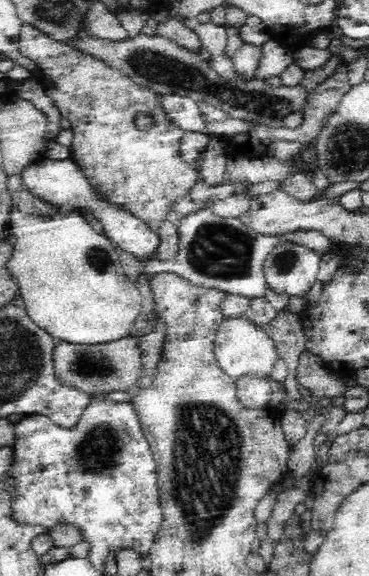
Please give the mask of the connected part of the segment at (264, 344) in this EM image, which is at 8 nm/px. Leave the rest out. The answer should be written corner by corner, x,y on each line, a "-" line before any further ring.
223,318
214,335
214,356
219,367
234,379
249,374
255,377
270,376
279,358
273,340
265,333
264,325
257,325
247,318

